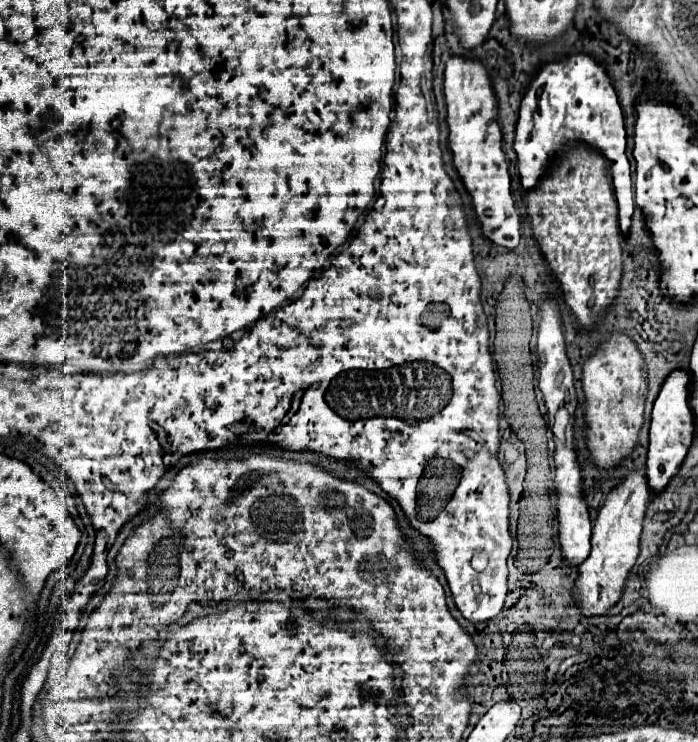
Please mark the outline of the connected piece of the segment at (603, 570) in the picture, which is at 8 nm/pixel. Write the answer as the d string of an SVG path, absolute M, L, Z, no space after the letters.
M630 472L628 478L608 494L606 504L600 508L598 518L592 528L592 552L580 564L578 578L574 584L574 602L582 616L604 616L612 606L616 606L624 594L626 578L632 572L636 558L640 554L640 532L650 502L650 488L642 474Z

